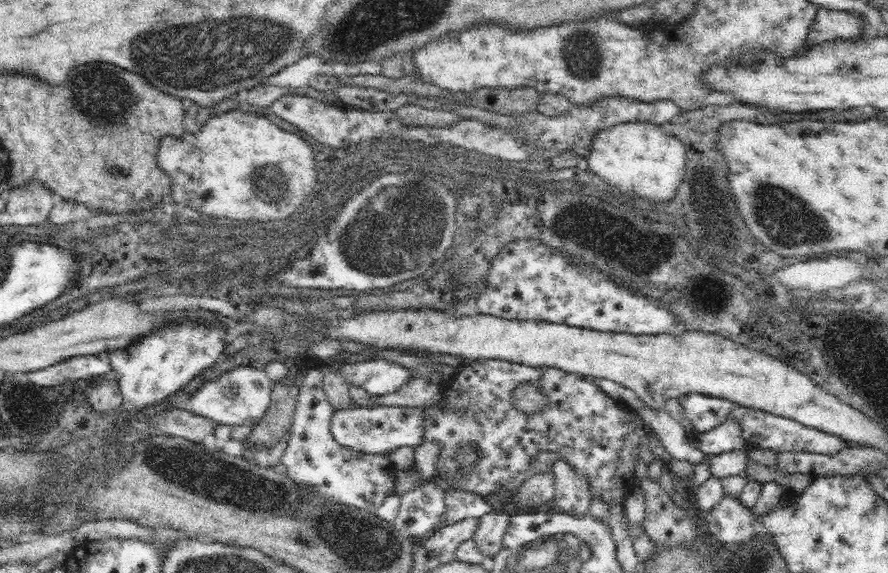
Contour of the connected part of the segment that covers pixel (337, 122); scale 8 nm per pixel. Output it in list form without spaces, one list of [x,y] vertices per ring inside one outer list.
[[[291,94],[278,99],[271,108],[274,108],[278,118],[296,124],[302,132],[328,144],[330,148],[358,146],[358,110],[328,110],[324,105],[317,104],[316,99]]]

